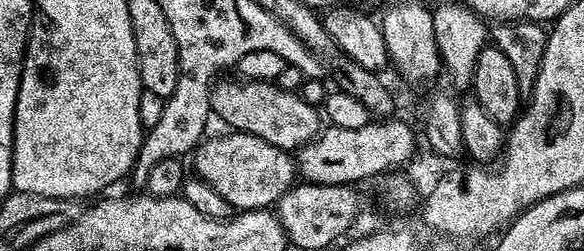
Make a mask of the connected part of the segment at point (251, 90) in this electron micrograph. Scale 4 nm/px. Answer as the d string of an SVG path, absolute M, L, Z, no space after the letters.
M232 77L214 81L209 94L212 113L216 117L218 114L229 125L226 127L230 131L259 136L259 140L267 140L267 144L275 144L275 148L290 152L300 150L321 133L323 118L318 107L309 103L300 93L283 90L271 82L251 82Z

